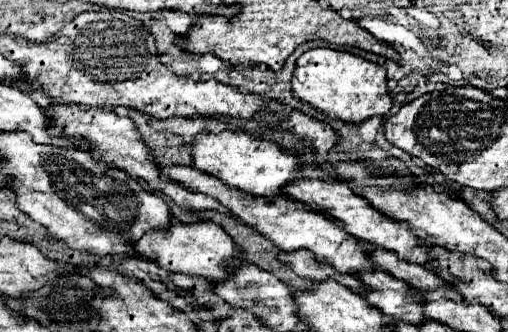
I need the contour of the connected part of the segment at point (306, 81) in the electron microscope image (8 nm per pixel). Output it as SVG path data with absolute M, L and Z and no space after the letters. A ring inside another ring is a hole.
M315 47L305 51L297 61L291 85L293 93L301 101L309 103L321 113L333 113L345 123L359 125L375 115L387 115L391 109L385 67L347 51L337 51L329 47Z

